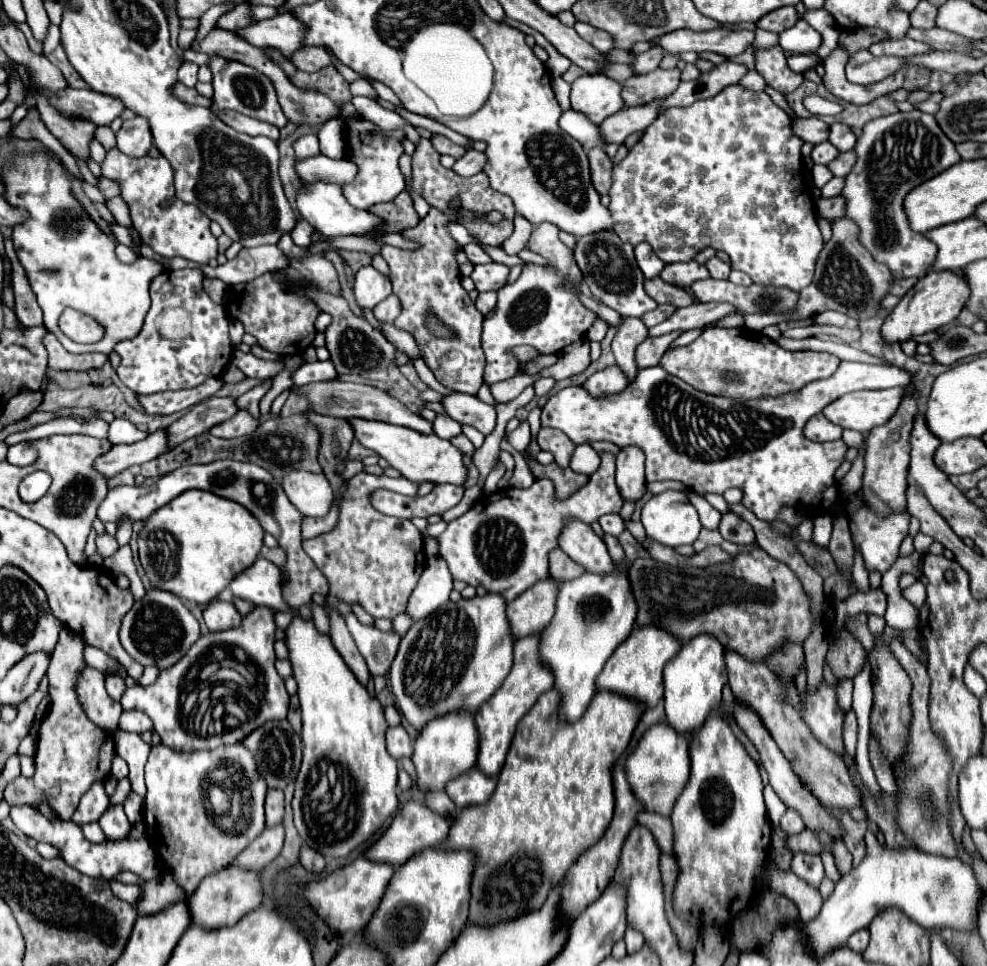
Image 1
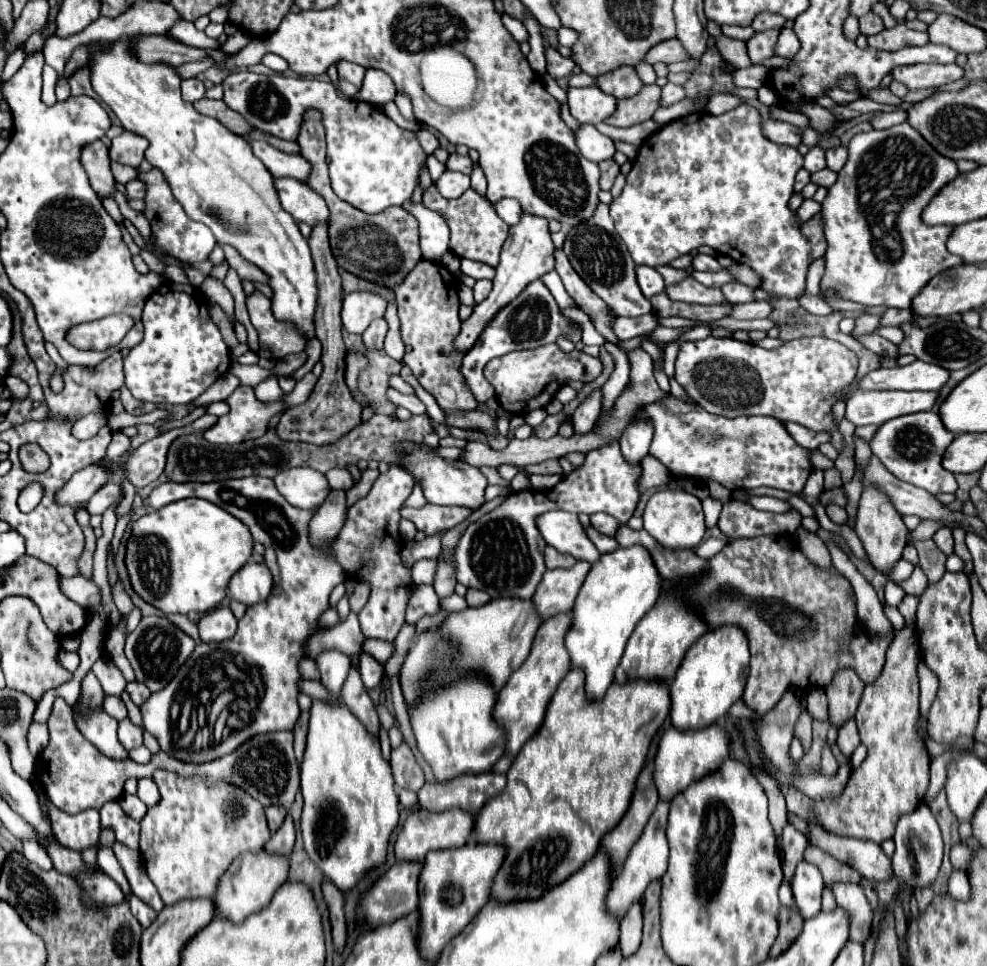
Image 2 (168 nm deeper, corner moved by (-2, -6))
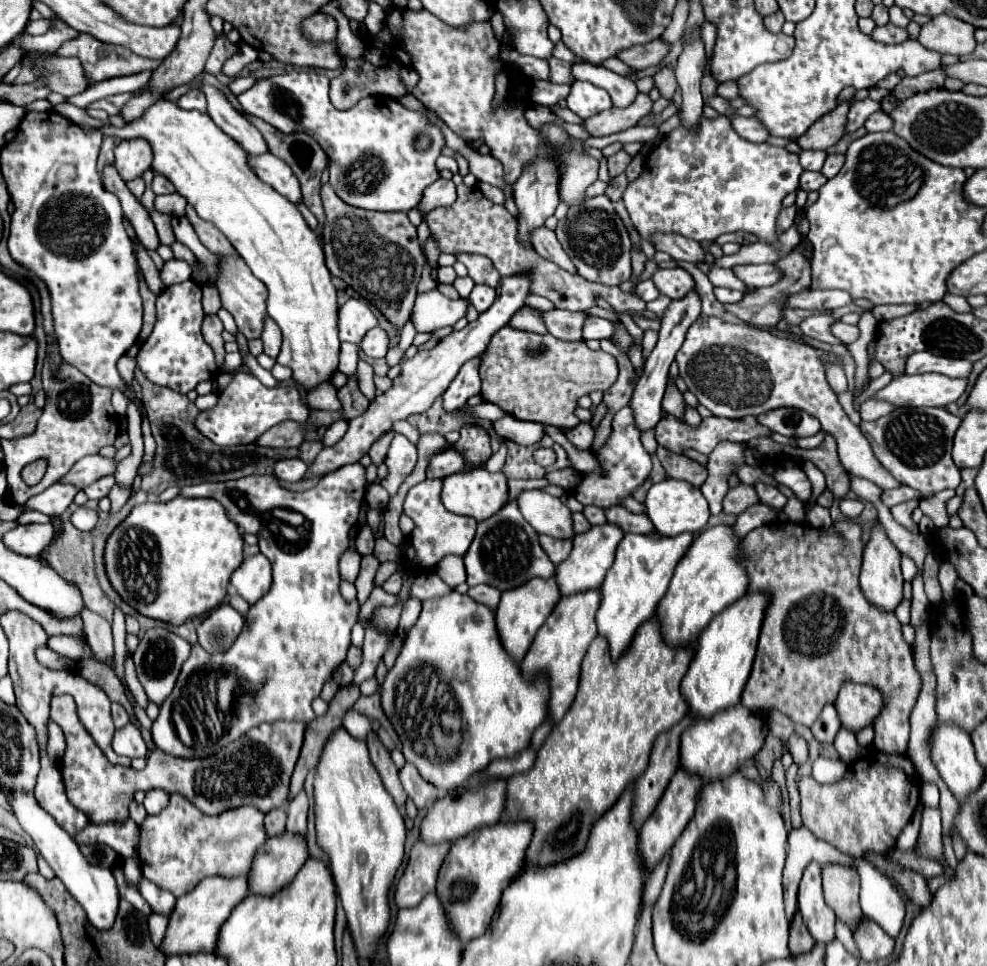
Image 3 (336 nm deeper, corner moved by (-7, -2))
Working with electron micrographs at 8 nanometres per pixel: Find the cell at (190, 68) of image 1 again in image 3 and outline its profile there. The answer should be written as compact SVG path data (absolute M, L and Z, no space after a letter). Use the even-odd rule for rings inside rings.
M191 89L191 91L187 91L183 97L179 97L179 99L177 99L177 105L179 105L181 109L197 109L197 111L201 111L201 113L207 109L205 95L203 95L201 91L197 91L197 89Z

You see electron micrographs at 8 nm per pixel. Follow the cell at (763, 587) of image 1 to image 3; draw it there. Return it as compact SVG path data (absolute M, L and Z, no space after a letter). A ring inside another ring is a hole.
M845 519L845 521L833 521L831 527L827 529L815 529L811 525L801 525L801 523L771 523L771 525L763 525L759 529L753 529L745 539L743 539L743 557L747 557L745 567L749 571L749 589L751 591L769 591L771 603L767 607L765 613L765 621L763 621L763 629L761 629L761 637L759 637L759 647L757 647L757 655L755 655L755 663L749 675L749 681L743 689L743 697L741 697L741 705L745 705L747 709L777 709L781 713L785 713L787 717L791 717L795 723L801 723L805 727L811 727L813 721L817 719L817 715L821 713L821 709L827 703L835 703L837 693L841 689L843 683L851 681L851 683L861 683L861 685L873 685L875 689L881 691L884 697L884 707L873 724L875 731L875 749L883 751L883 753L905 753L907 751L907 743L909 743L909 715L911 709L915 707L917 695L921 691L921 677L919 671L915 671L915 661L913 661L913 653L909 649L909 645L903 641L901 635L901 625L897 621L897 617L893 613L879 613L873 605L867 605L867 599L861 593L859 587L859 567L861 567L861 557L863 557L863 547L865 543L861 541L861 533L863 527L861 523L853 521L853 519Z

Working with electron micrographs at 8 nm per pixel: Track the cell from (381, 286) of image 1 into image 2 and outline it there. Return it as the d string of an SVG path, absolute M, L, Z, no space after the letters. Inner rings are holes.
M360 289L344 297L342 323L350 333L362 335L374 319L384 317L384 311L386 311L386 301L378 293Z

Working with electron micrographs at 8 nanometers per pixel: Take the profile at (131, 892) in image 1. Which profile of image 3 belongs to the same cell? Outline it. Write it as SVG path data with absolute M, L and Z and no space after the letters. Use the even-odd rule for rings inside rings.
M153 913L151 917L149 917L149 931L151 931L151 939L153 939L153 943L157 945L157 947L161 947L161 941L163 941L163 937L165 937L165 929L167 929L167 917L163 917L163 915L157 915L157 913Z

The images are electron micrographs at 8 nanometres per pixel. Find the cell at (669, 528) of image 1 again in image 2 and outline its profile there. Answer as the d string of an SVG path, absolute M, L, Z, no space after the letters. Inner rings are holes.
M656 491L644 509L644 529L666 549L696 549L706 533L700 499L686 491Z

